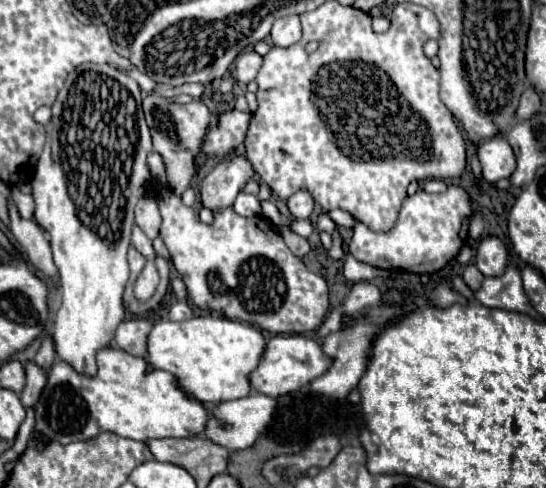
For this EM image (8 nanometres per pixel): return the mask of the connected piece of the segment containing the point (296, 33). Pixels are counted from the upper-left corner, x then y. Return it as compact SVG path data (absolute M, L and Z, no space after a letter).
M299 16L277 18L271 28L271 40L275 46L291 46L301 38Z

